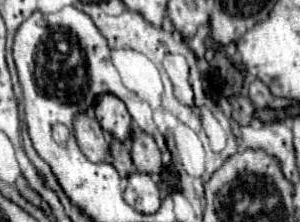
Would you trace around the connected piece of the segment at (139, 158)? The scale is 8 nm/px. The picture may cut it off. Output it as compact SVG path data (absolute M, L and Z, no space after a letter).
M132 133L132 147L130 147L132 161L138 171L142 173L160 173L162 159L156 147L156 141L148 133Z

